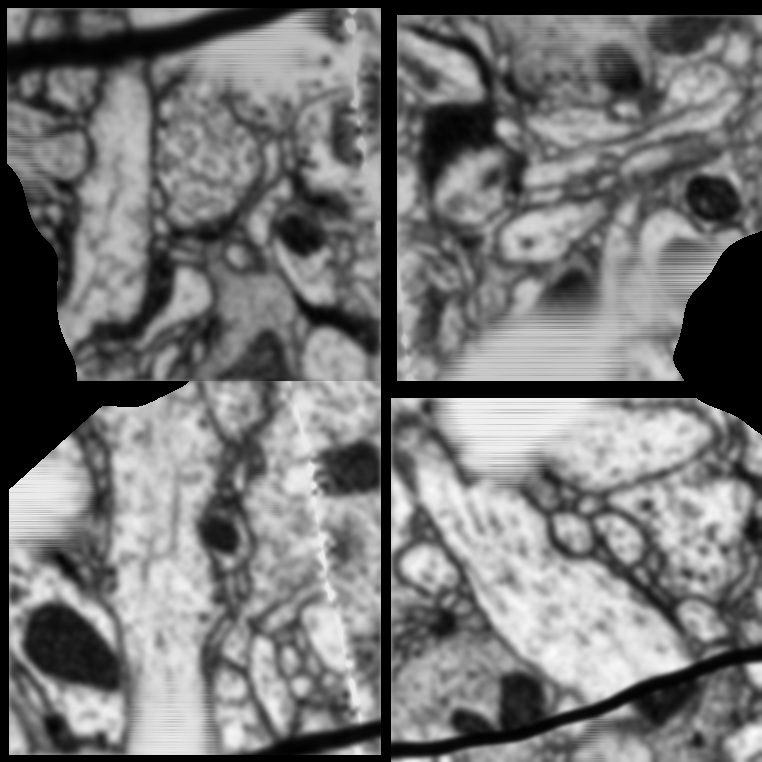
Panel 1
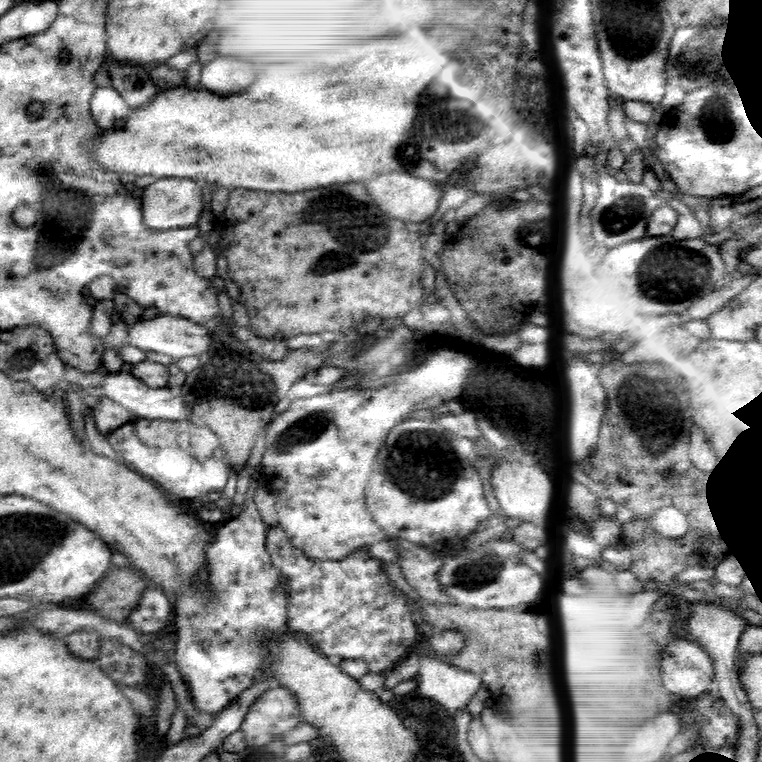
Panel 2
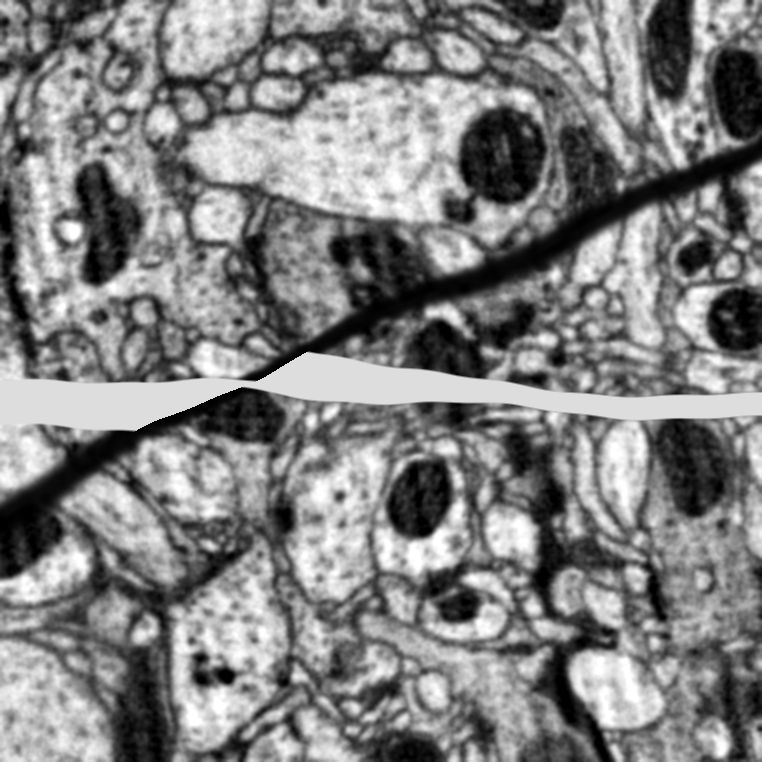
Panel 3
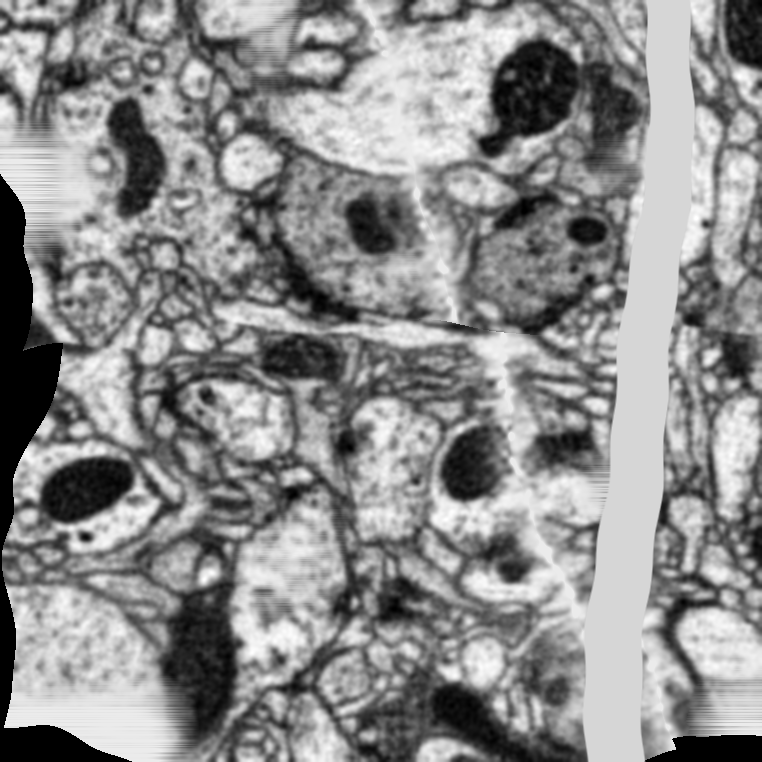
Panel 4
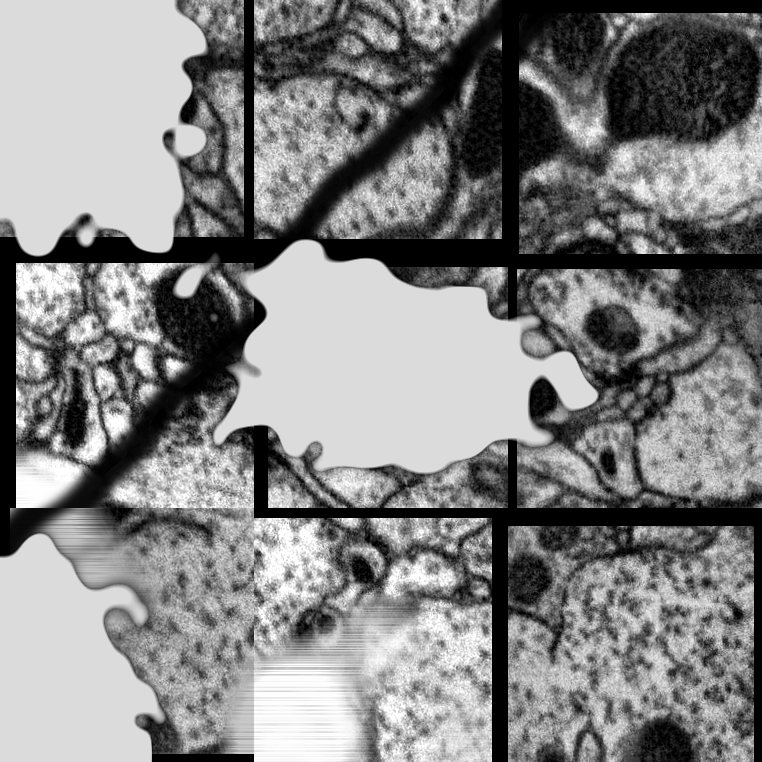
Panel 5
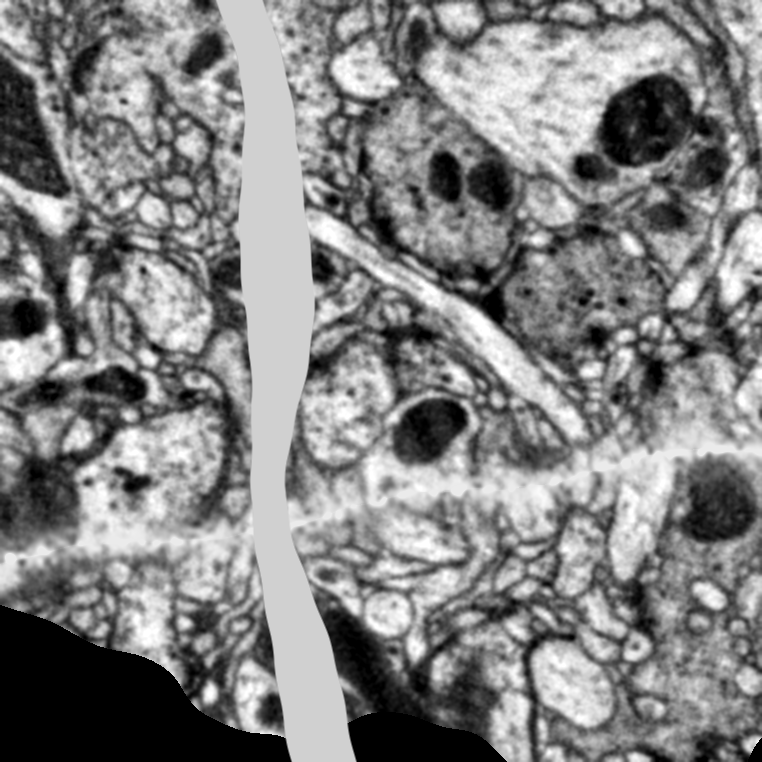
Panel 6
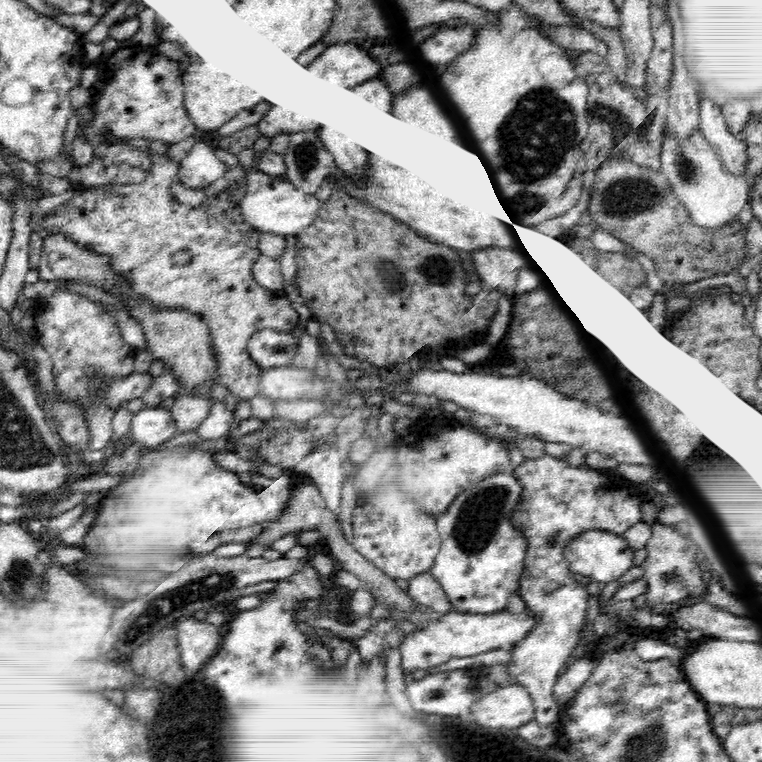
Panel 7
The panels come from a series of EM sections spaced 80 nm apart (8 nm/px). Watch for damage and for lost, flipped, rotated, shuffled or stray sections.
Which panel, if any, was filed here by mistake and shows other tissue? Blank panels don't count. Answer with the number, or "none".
5

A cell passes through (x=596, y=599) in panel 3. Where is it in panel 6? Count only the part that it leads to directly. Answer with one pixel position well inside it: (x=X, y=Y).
(x=593, y=606)

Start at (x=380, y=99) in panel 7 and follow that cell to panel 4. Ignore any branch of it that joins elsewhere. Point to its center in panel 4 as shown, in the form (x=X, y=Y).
(x=316, y=66)

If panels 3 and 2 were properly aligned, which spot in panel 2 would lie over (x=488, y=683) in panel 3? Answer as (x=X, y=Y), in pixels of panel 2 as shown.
(x=507, y=646)

